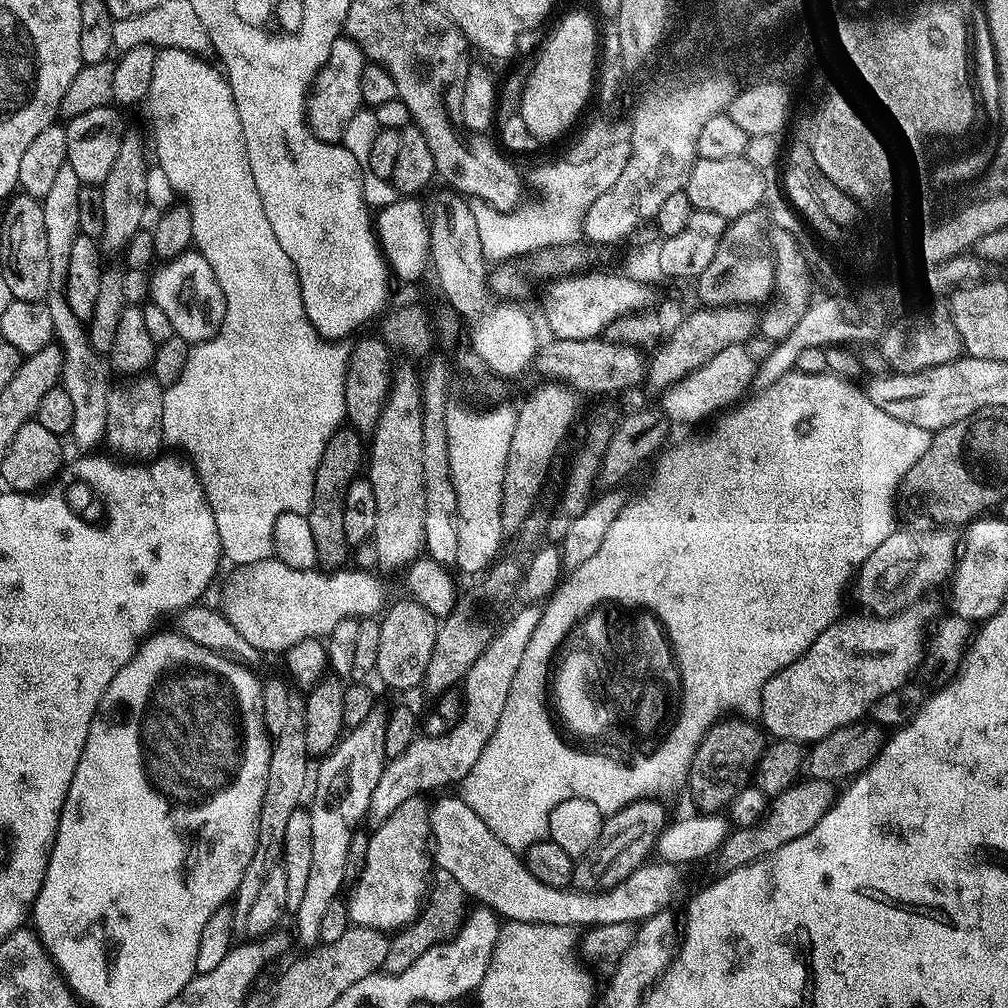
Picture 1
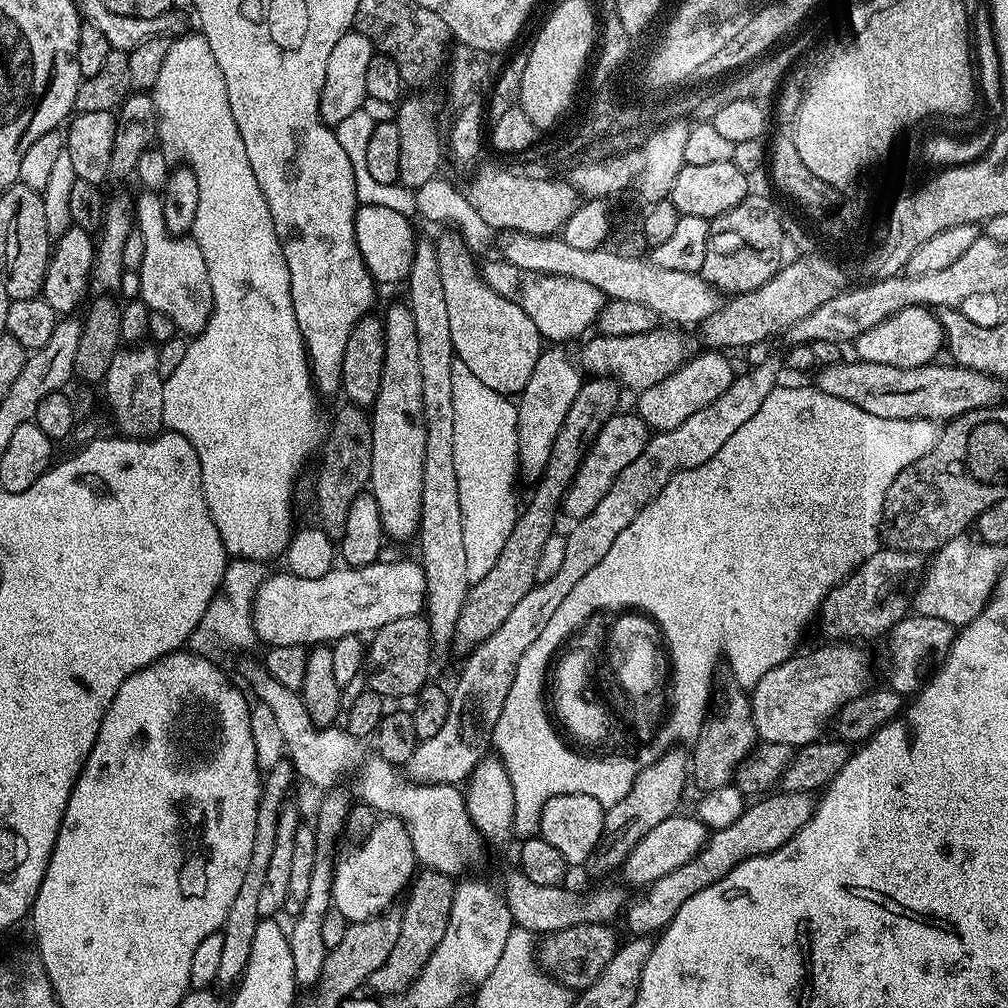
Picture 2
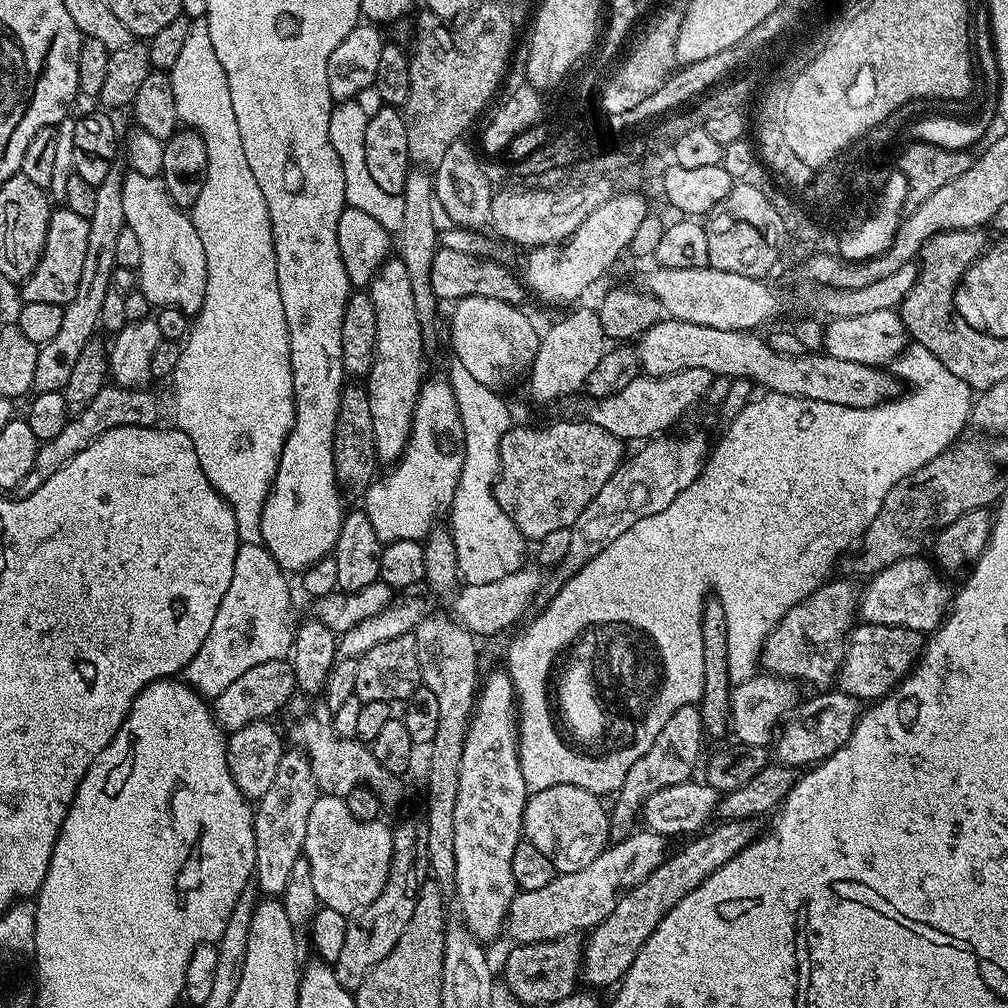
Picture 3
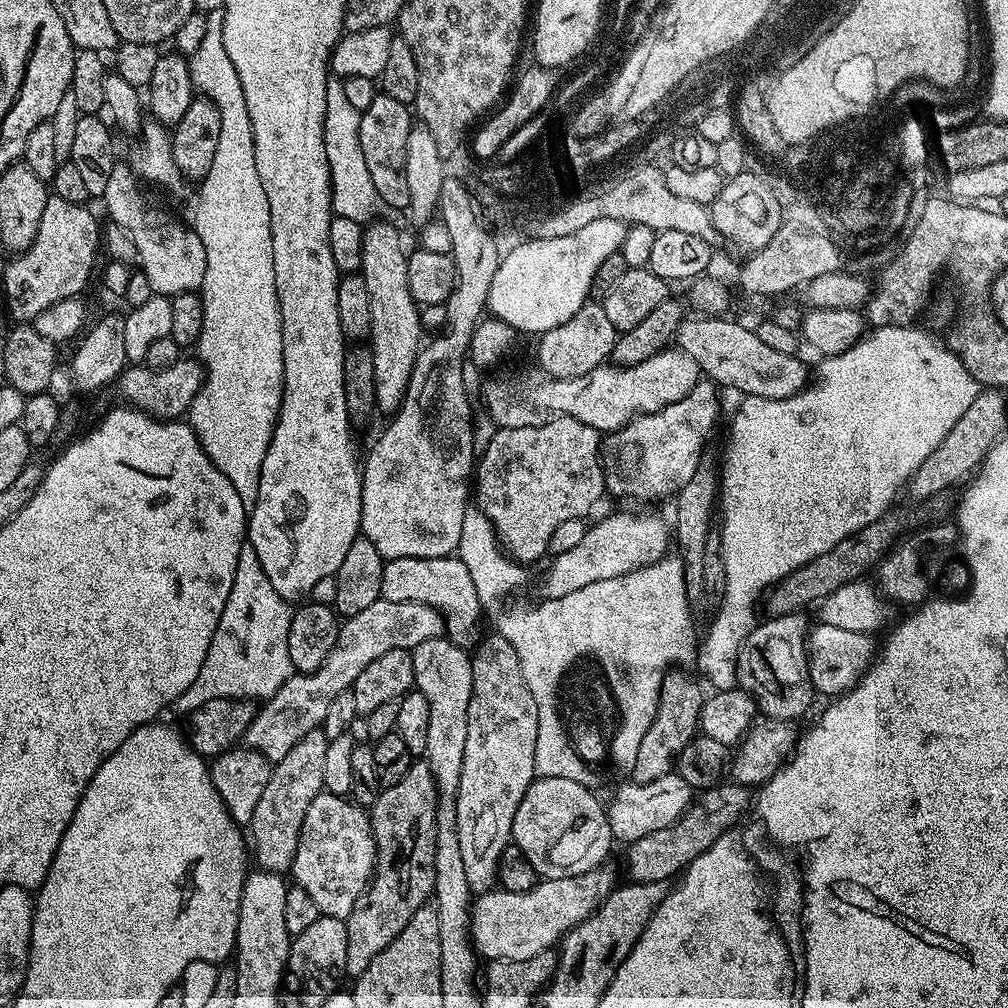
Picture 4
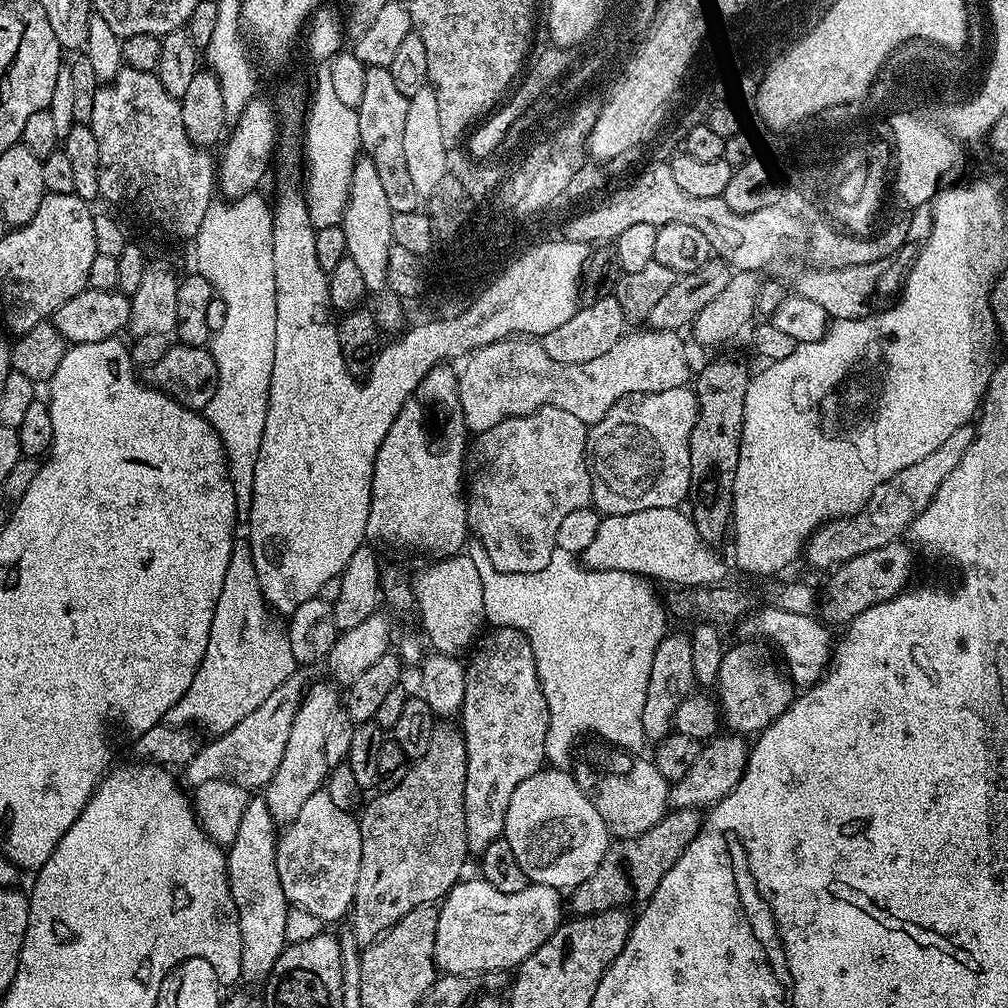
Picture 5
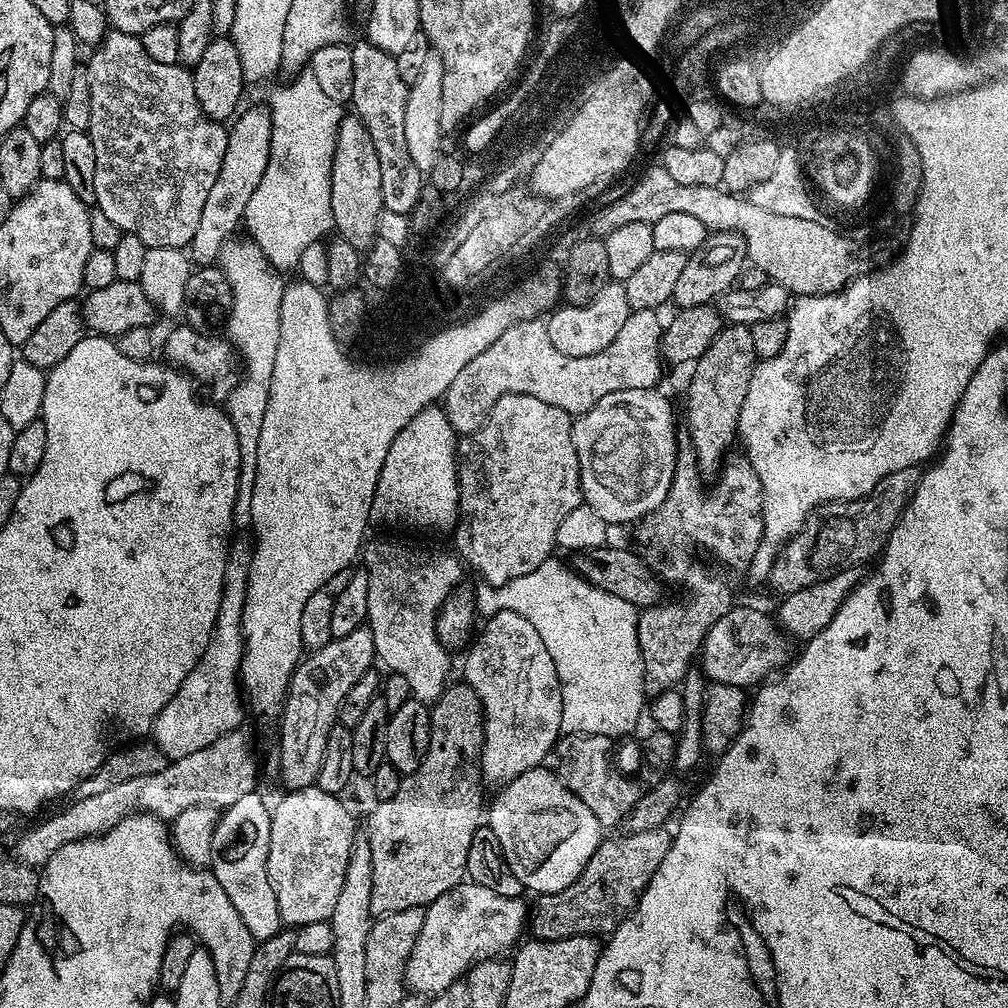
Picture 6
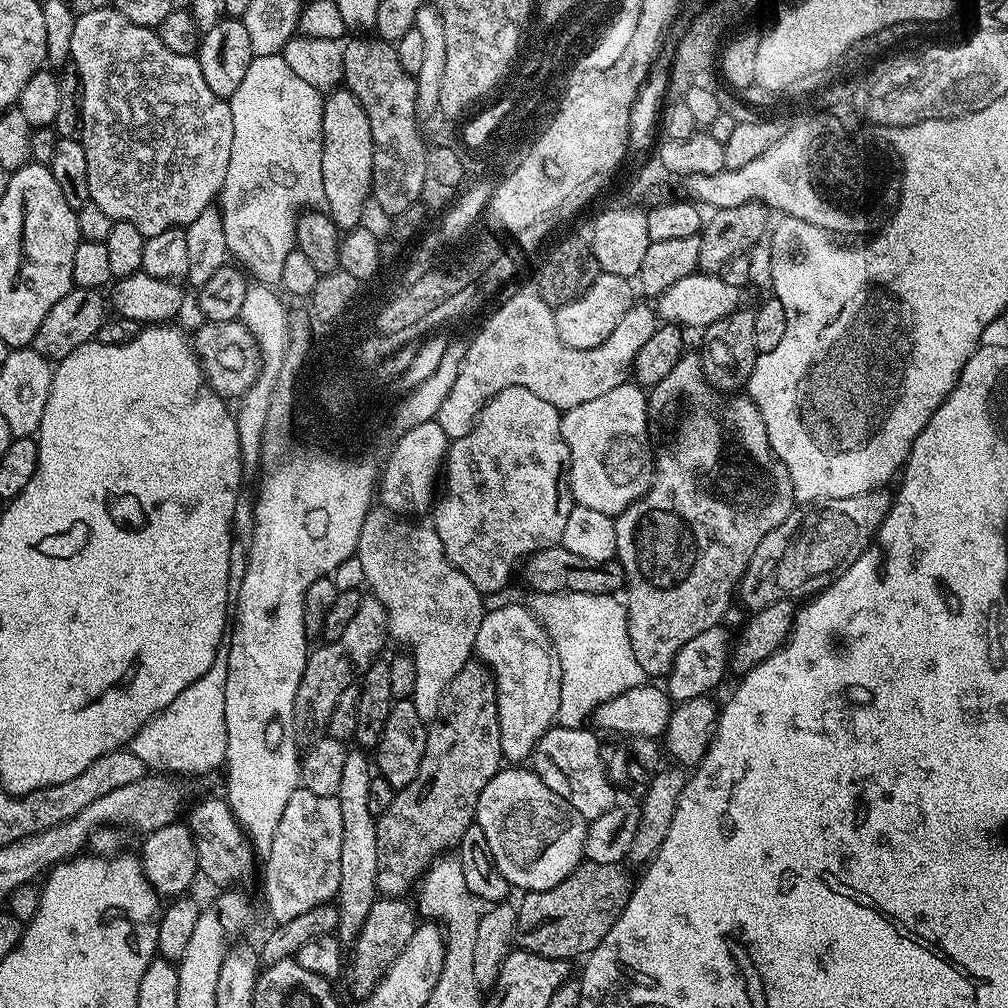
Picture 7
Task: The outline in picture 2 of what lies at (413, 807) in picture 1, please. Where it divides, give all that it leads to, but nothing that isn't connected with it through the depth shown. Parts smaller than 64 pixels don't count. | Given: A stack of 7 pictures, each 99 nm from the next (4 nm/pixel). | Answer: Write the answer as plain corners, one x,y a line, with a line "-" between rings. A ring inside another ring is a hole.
384,816
365,840
359,841
358,846
352,846
352,849
341,860
335,861
332,870
332,906
339,910
349,922
379,916
389,911
395,905
392,903
396,899
399,901
405,895
406,889
411,885
417,871
416,851
407,826
396,816

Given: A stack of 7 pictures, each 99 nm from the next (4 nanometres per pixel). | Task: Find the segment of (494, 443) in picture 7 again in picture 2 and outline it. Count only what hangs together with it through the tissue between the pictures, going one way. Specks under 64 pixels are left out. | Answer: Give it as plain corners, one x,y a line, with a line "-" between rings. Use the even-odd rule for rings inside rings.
631,411
623,412
610,417
602,426
602,430
598,430
580,469
568,488
568,493
564,496
562,512
563,515
565,513
569,516
569,521
575,522
586,518
594,510
595,504
606,497
611,484
615,482
622,470
646,450
650,437
648,423
638,414
633,414

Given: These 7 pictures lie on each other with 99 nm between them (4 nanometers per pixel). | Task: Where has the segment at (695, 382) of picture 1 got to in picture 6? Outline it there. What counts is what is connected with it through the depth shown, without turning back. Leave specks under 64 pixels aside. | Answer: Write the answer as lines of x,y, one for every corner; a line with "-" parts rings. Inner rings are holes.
653,310
632,311
622,325
618,338
614,338
606,350
598,350
598,354
590,354
586,358
570,358
570,354
554,350
548,337
548,325
543,319
519,320
517,324
511,324
496,342
486,346
486,350
474,358
474,362
466,362
458,378
450,382
448,393
442,401
446,418
450,418
450,426
460,436
472,435
484,425
484,419
490,414
494,402
506,394
530,394
541,402
550,402
550,406
558,406
558,410
566,410
569,416
575,418
590,410
594,402
606,398
606,394
614,394
614,390
656,388
660,380
660,364
662,365
662,320
660,324
656,316
659,315

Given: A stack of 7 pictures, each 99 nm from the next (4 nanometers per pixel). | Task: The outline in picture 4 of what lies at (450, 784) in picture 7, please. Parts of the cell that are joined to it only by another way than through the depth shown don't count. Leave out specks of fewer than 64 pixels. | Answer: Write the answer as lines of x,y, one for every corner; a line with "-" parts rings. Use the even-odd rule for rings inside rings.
414,762
398,782
387,785
370,806
376,868
346,921
346,973
349,977
360,976
376,955
402,934
402,926
414,918
414,910
433,899
437,803
432,767
427,762

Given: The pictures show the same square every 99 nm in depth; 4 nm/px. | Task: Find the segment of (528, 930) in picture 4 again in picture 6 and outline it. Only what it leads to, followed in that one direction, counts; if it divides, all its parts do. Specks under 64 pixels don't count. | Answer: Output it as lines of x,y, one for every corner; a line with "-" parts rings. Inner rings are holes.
460,881
425,907
422,929
407,959
405,985
413,993
433,996
461,979
471,965
513,949
528,922
528,906
524,902
521,897
506,898
486,886

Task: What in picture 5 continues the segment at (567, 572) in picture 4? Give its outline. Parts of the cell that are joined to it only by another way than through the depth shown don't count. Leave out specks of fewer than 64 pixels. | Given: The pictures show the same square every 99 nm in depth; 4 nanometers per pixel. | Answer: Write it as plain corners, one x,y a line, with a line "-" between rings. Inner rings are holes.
679,507
651,508
638,510
634,514
621,516
604,516
598,526
598,532
590,541
590,546
582,553
582,563
585,568
605,574
631,574
651,578
653,581
665,580
668,586
683,586
685,588
702,588
705,586
720,586
725,583
728,568
720,561
715,547
707,544
698,534
691,515

